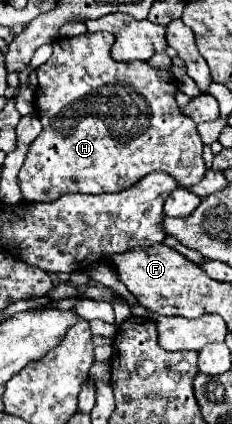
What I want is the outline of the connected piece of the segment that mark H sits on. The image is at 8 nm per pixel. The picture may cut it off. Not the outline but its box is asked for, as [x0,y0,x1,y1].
[18,32,204,202]

